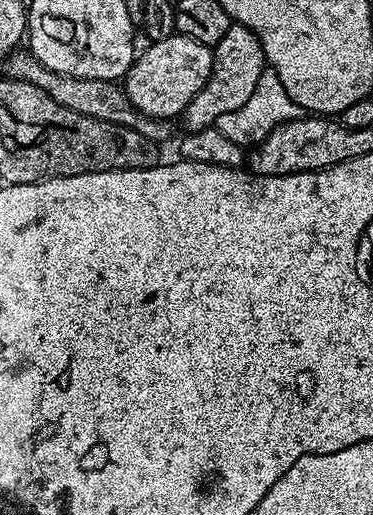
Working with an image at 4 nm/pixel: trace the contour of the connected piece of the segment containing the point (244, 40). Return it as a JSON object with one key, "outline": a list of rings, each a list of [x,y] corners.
{"outline":[[[234,22],[229,26],[229,30],[225,30],[225,38],[214,44],[213,55],[215,61],[205,86],[195,95],[193,102],[189,102],[187,111],[181,117],[182,123],[187,123],[185,128],[188,133],[210,128],[221,114],[232,113],[233,110],[244,106],[256,89],[258,78],[268,67],[263,44],[257,38],[257,34]]]}

